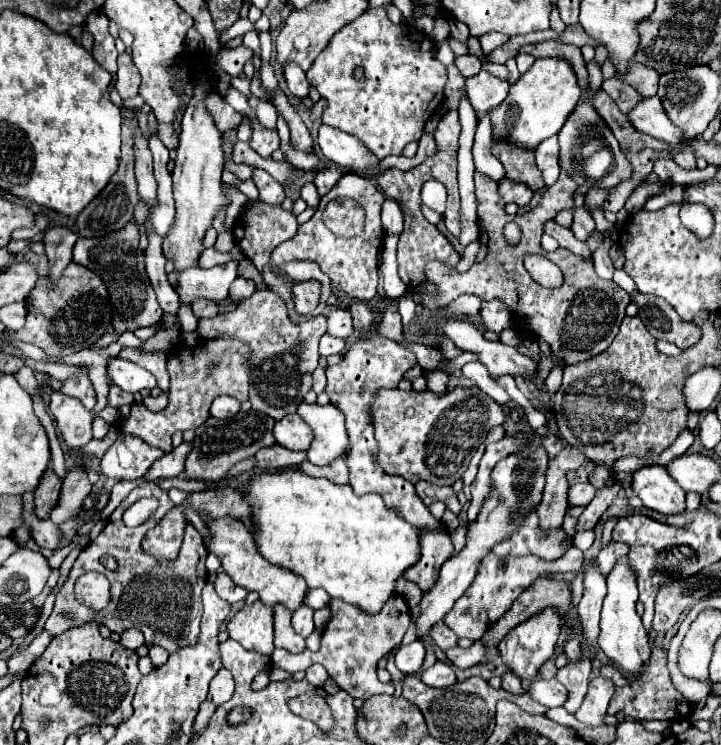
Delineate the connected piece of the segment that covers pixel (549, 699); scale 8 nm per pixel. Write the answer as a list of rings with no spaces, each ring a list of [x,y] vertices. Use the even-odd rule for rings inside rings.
[[[536,679],[530,683],[526,693],[532,695],[534,701],[538,701],[546,707],[560,707],[568,697],[568,691],[556,679],[550,679],[550,681]]]

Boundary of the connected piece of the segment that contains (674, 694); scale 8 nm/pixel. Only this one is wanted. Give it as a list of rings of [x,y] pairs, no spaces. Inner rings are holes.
[[[654,647],[652,649],[652,657],[650,657],[650,663],[644,667],[644,675],[638,675],[638,677],[622,677],[622,673],[614,667],[614,665],[604,665],[600,669],[600,675],[608,677],[614,681],[616,685],[616,693],[614,693],[614,699],[610,701],[610,707],[608,707],[608,713],[624,713],[626,717],[642,720],[660,720],[672,719],[672,721],[682,721],[682,719],[688,719],[690,715],[690,703],[674,689],[672,681],[670,681],[670,673],[666,669],[666,653],[662,647]],[[642,702],[644,702],[643,718],[642,718]]]

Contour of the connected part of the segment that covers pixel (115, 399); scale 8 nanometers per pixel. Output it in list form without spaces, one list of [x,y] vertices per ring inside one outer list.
[[[112,383],[110,385],[110,393],[108,393],[108,405],[112,405],[112,407],[122,407],[122,405],[130,405],[134,401],[134,395],[132,393],[126,393],[126,391],[122,391],[116,383]]]

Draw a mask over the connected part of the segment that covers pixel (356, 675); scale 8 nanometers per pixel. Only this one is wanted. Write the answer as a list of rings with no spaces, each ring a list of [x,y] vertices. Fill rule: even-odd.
[[[390,595],[390,599],[384,603],[382,611],[376,615],[370,615],[362,611],[360,607],[346,603],[342,599],[332,599],[332,617],[324,629],[322,635],[322,647],[320,651],[302,651],[302,653],[292,653],[286,649],[276,649],[272,653],[272,665],[278,669],[284,669],[288,673],[294,671],[306,671],[312,663],[320,663],[326,667],[328,675],[340,685],[340,689],[348,691],[352,697],[360,699],[370,699],[376,693],[386,693],[394,695],[394,684],[382,683],[376,677],[376,665],[378,661],[402,641],[408,625],[410,625],[410,609],[406,601],[400,595]]]

